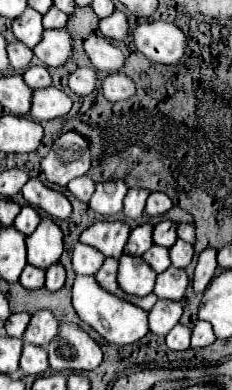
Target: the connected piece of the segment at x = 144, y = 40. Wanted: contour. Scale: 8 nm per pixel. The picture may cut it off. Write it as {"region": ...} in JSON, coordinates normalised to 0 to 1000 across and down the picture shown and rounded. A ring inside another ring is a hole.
{"region":[[[720,54],[608,59],[573,79],[582,121],[651,156],[754,167],[806,136],[806,90]]]}

